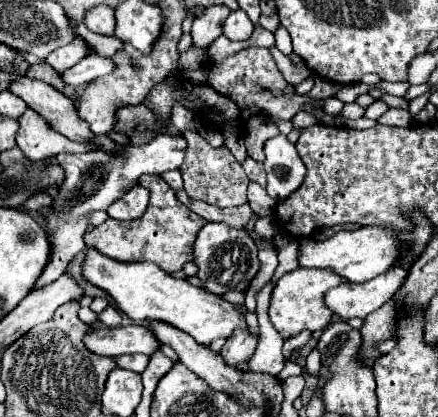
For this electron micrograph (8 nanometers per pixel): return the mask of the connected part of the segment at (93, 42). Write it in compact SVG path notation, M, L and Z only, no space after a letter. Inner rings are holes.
M84 23L79 24L76 29L77 35L84 38L96 53L112 57L116 52L122 49L122 41L114 36L103 36L90 31Z

